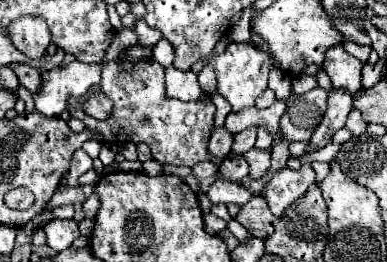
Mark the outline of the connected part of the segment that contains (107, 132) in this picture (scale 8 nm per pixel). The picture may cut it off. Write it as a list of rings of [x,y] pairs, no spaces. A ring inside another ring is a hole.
[[[154,58],[144,60],[112,60],[102,64],[102,80],[96,90],[104,92],[112,102],[114,110],[112,116],[104,122],[86,116],[80,108],[84,104],[82,98],[70,100],[68,110],[72,118],[78,118],[86,124],[88,130],[98,132],[104,144],[120,144],[120,142],[134,142],[134,144],[148,144],[152,150],[154,160],[162,164],[174,166],[196,166],[198,162],[214,162],[216,166],[222,160],[214,158],[208,152],[208,140],[212,134],[214,124],[214,104],[212,100],[198,100],[198,102],[182,102],[166,98],[164,86],[164,66],[160,66]]]

